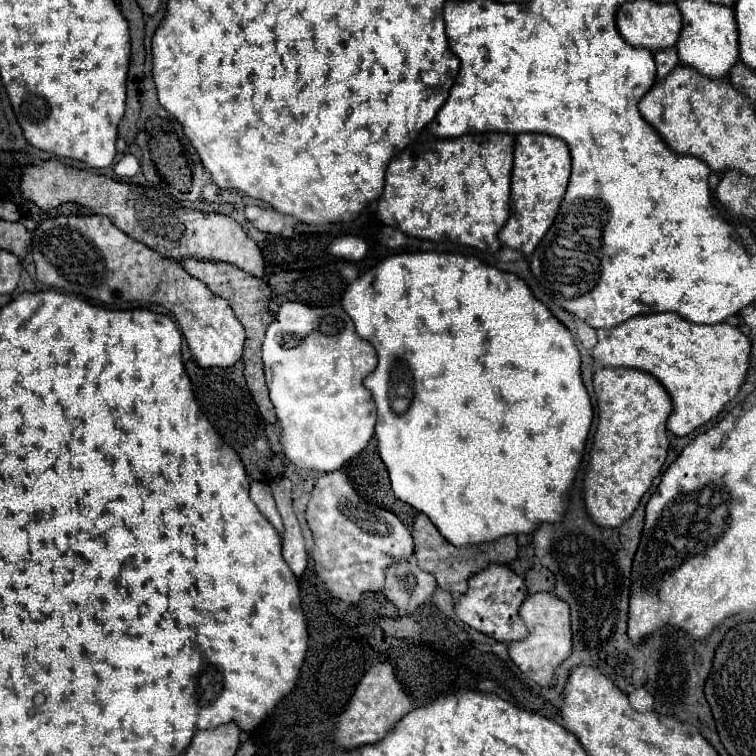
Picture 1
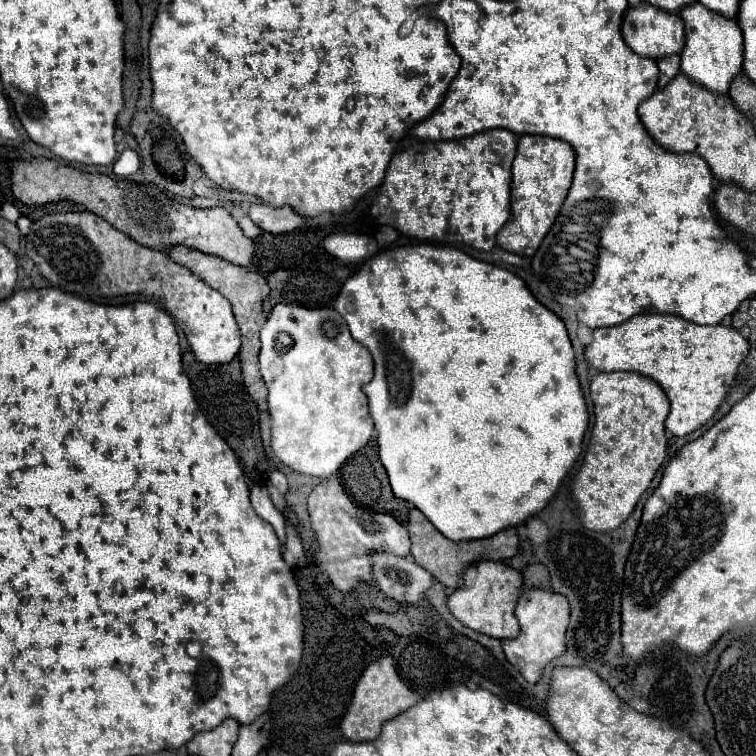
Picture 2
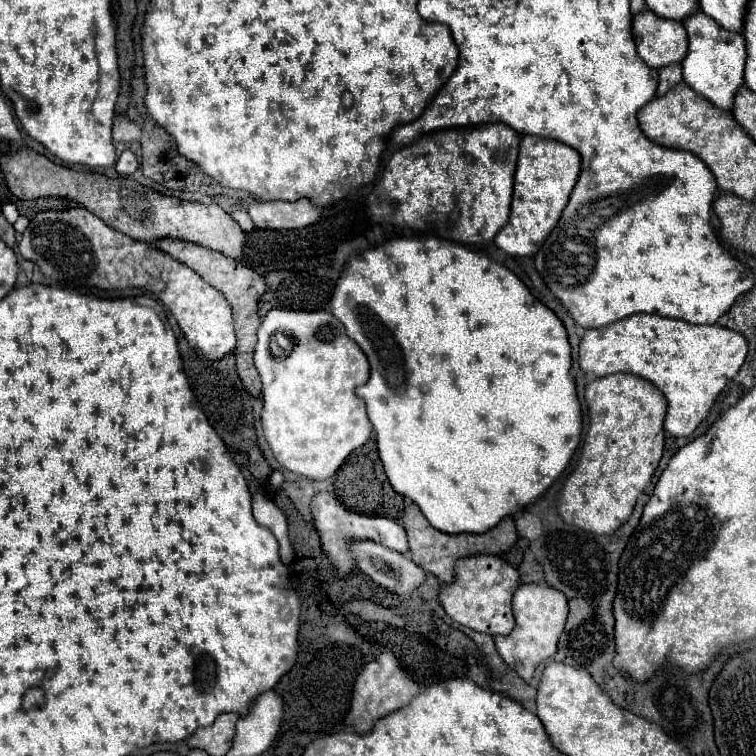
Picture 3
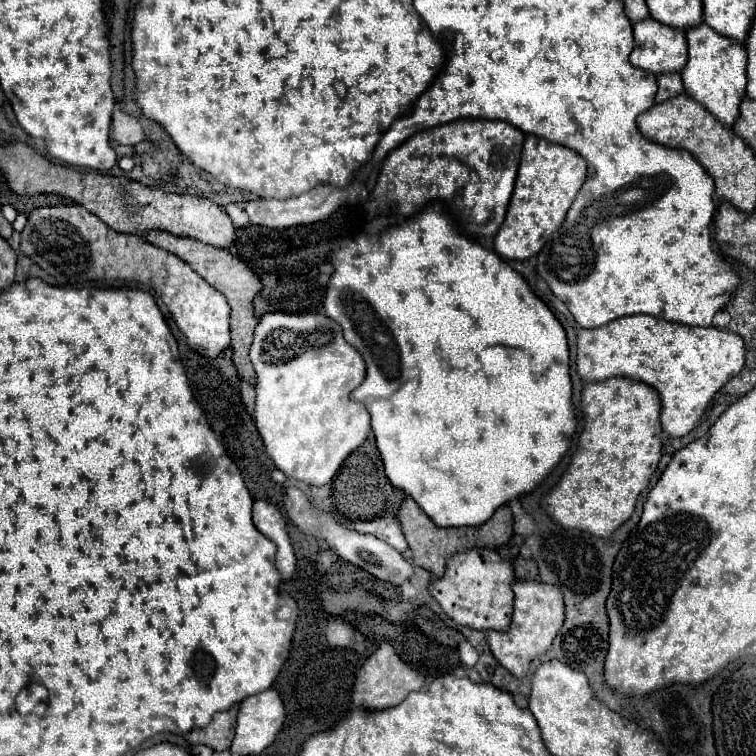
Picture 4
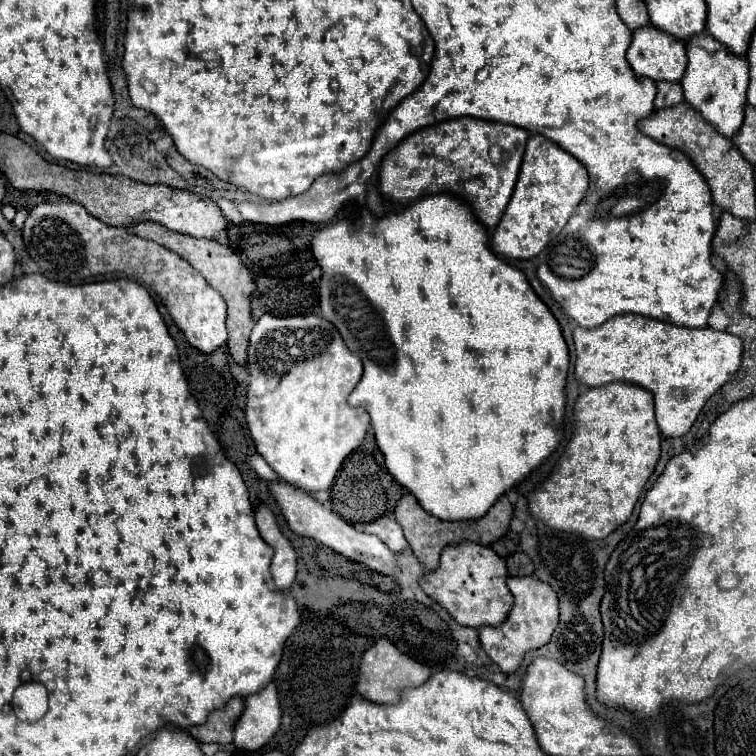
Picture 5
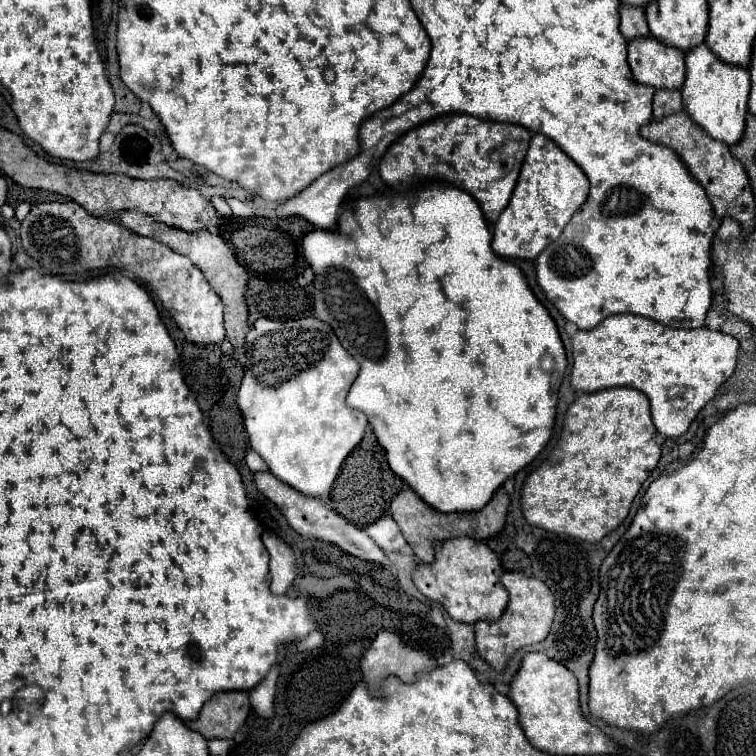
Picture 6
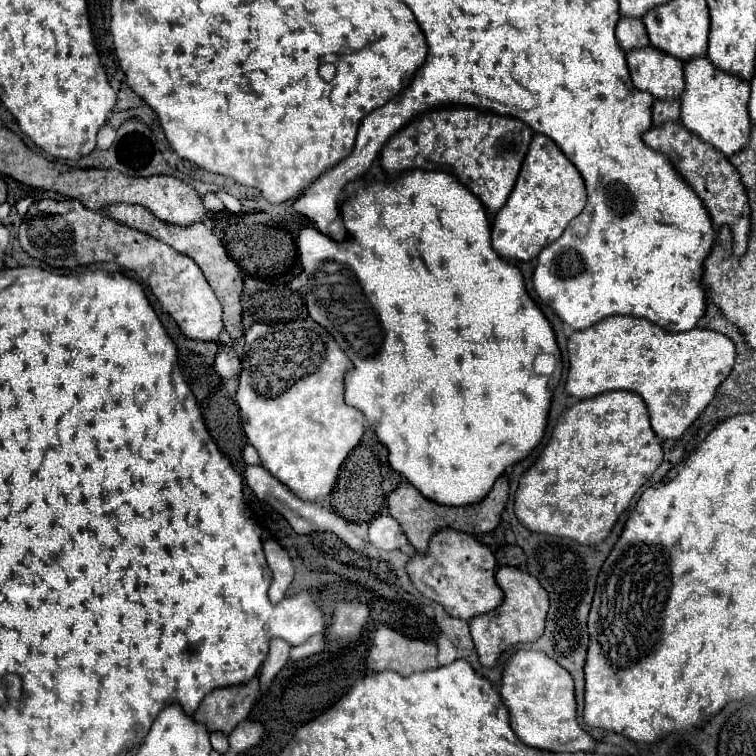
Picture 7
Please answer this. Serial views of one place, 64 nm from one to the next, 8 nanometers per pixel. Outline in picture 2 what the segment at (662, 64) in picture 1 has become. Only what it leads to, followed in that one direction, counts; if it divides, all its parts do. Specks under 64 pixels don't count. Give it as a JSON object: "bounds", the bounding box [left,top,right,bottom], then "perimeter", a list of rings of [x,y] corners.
{"bounds":[658,56,680,88],"perimeter":[[[668,56],[668,60],[660,60],[658,68],[660,68],[658,88],[664,88],[680,72],[680,56]]]}

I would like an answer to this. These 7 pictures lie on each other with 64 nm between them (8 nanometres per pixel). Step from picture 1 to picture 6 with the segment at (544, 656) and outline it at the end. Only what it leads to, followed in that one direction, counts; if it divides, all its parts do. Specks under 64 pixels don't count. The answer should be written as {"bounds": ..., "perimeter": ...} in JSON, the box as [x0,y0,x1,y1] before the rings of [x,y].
{"bounds":[476,572,554,670],"perimeter":[[[504,572],[502,584],[510,592],[508,608],[504,610],[502,618],[496,622],[476,622],[476,648],[484,660],[488,660],[496,670],[506,668],[510,658],[516,650],[538,644],[544,640],[552,628],[552,616],[554,616],[554,600],[552,592],[542,580],[536,580],[534,576],[526,576],[522,572]]]}

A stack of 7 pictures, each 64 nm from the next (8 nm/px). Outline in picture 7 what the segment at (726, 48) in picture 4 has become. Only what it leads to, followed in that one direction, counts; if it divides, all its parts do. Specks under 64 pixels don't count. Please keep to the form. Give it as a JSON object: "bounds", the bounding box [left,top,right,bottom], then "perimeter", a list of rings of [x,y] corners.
{"bounds":[680,56,750,156],"perimeter":[[[708,56],[700,60],[692,60],[692,64],[684,64],[684,80],[686,88],[680,96],[682,114],[680,122],[700,136],[704,142],[710,142],[714,148],[724,152],[726,156],[736,154],[750,142],[750,116],[748,116],[748,98],[750,84],[746,80],[736,80],[736,76],[720,72],[712,68]]]}

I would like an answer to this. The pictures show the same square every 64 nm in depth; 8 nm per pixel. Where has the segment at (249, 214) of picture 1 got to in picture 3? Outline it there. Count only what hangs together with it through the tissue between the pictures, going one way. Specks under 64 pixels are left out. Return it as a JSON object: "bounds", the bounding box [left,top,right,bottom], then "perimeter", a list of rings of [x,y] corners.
{"bounds":[248,200,322,230],"perimeter":[[[310,200],[298,202],[254,202],[248,214],[256,228],[264,230],[294,230],[312,224],[322,210],[318,210]]]}

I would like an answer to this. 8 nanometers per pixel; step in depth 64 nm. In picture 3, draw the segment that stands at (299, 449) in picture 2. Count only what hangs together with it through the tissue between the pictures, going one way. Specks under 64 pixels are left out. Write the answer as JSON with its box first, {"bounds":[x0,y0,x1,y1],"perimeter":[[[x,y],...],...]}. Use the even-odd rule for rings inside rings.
{"bounds":[254,308,372,480],"perimeter":[[[330,308],[272,309],[262,319],[257,338],[254,362],[264,386],[262,426],[274,458],[282,468],[310,480],[334,476],[346,456],[372,434],[366,404],[356,396],[356,386],[370,378],[366,354],[346,336]],[[270,338],[276,342],[270,344]]]}

